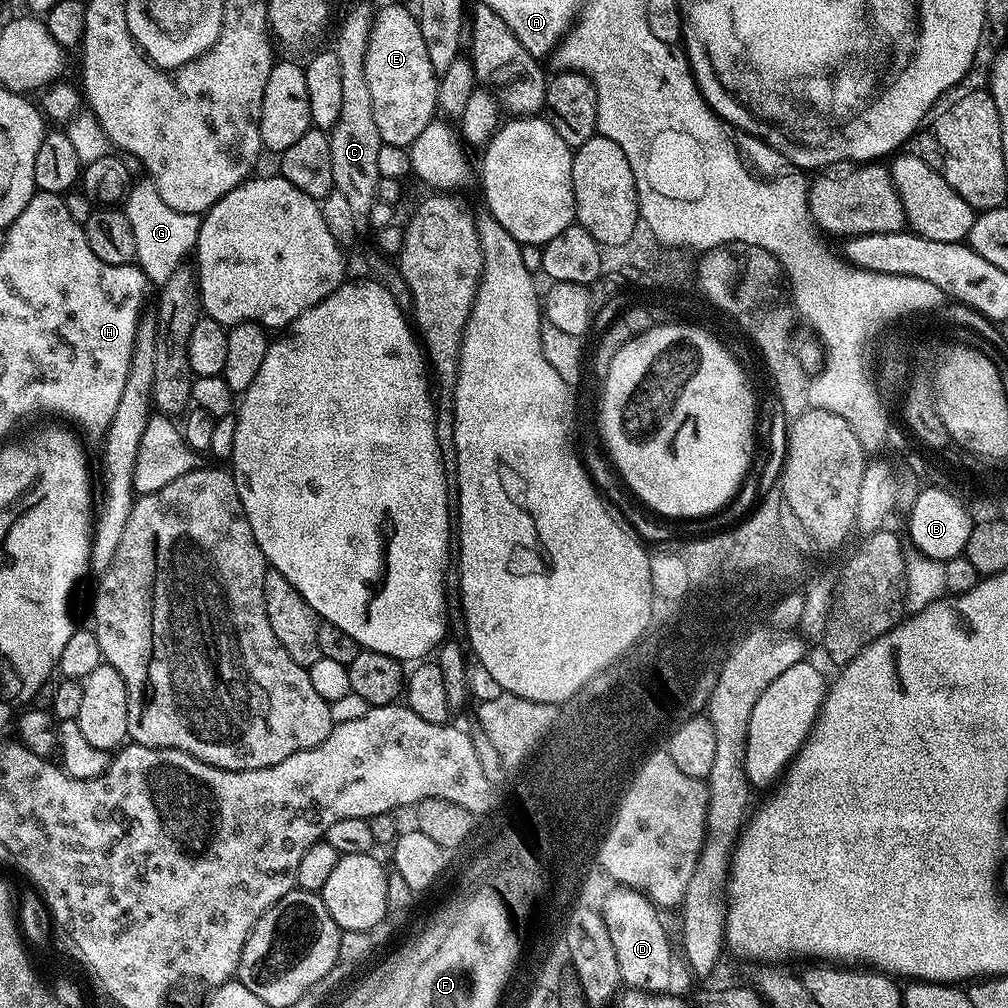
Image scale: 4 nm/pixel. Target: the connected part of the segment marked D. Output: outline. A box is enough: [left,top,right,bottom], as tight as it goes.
[602,886,672,993]

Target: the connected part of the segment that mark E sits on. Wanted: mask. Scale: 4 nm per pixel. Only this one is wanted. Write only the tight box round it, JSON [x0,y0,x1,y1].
[366,4,438,148]

